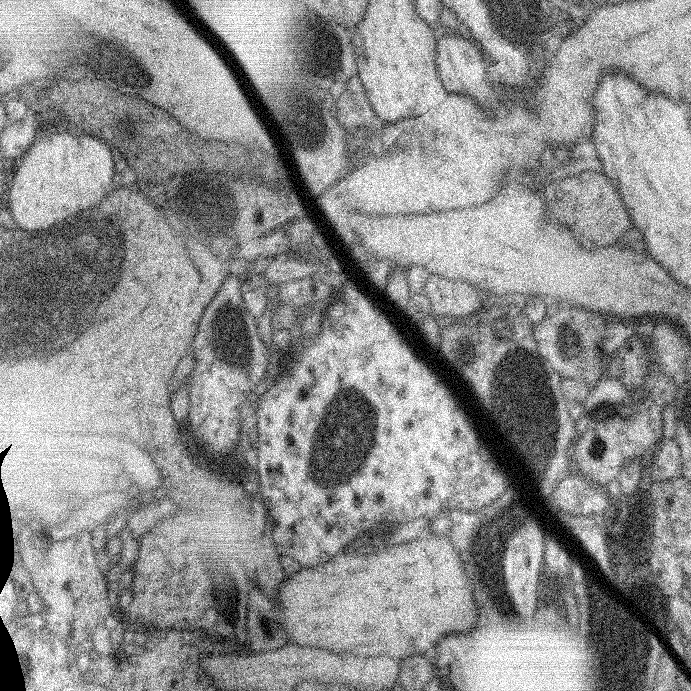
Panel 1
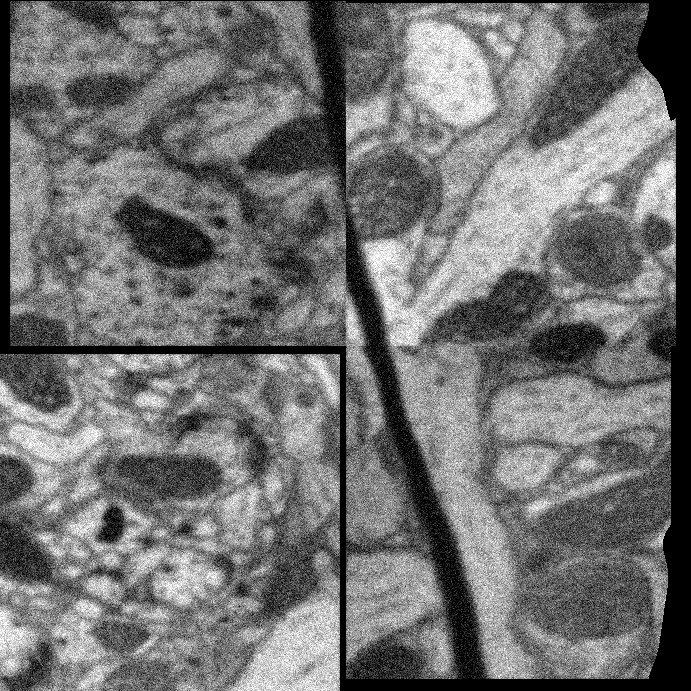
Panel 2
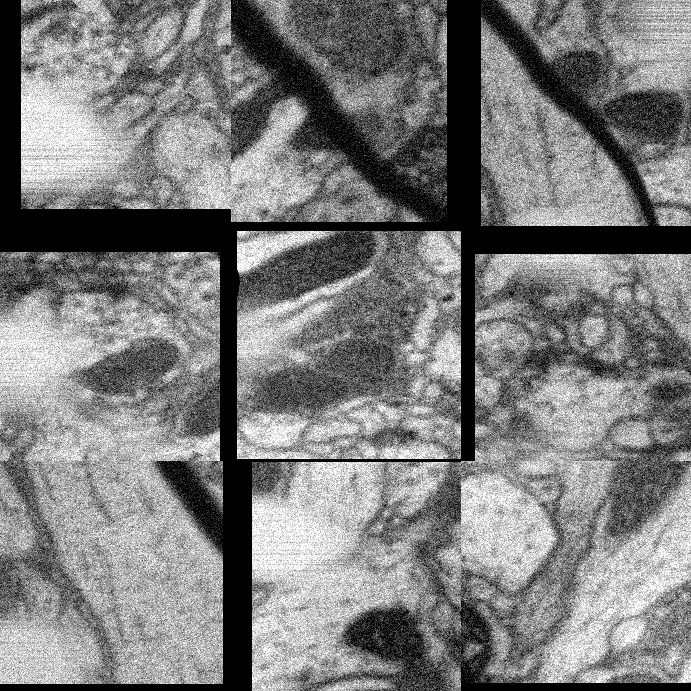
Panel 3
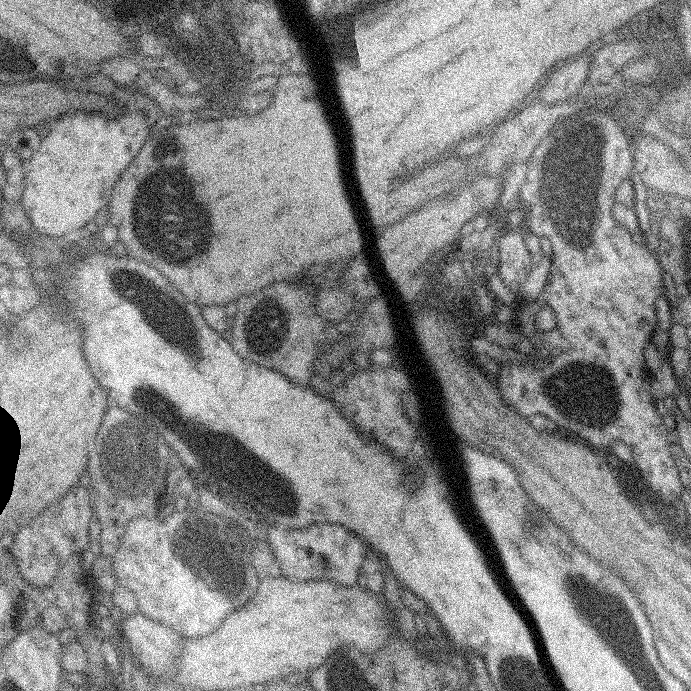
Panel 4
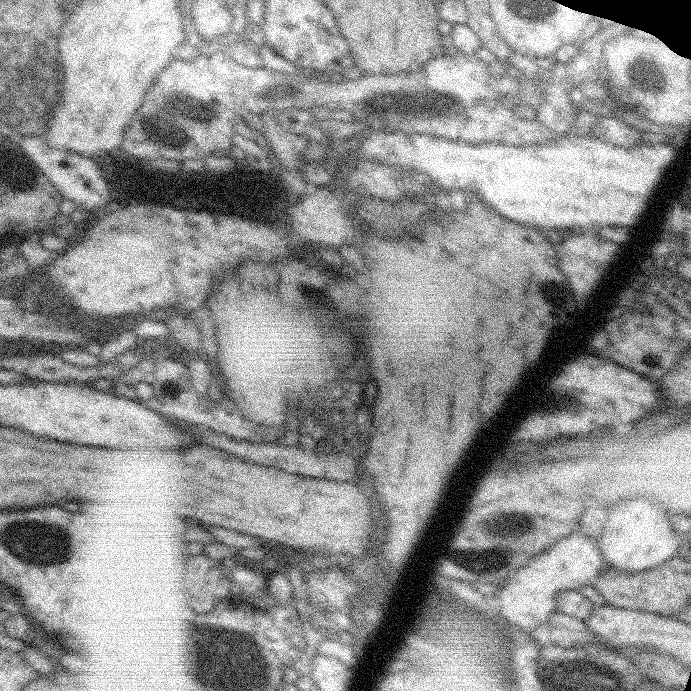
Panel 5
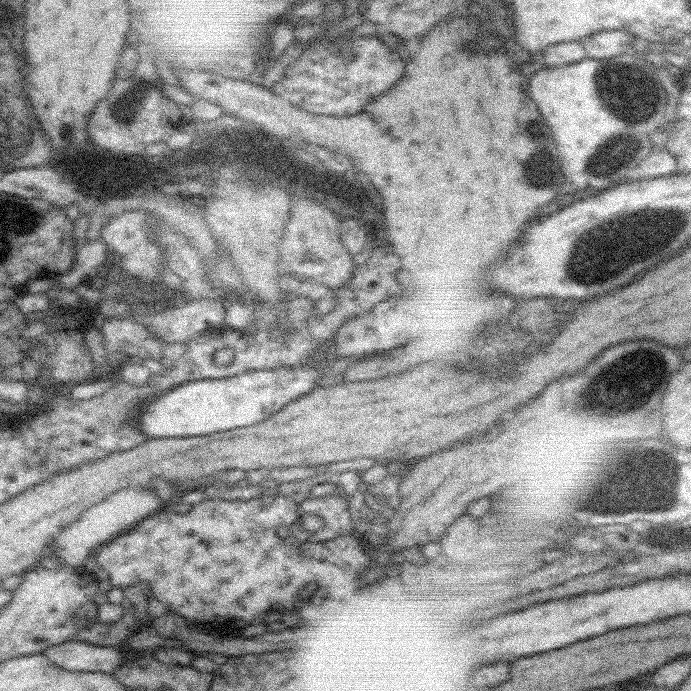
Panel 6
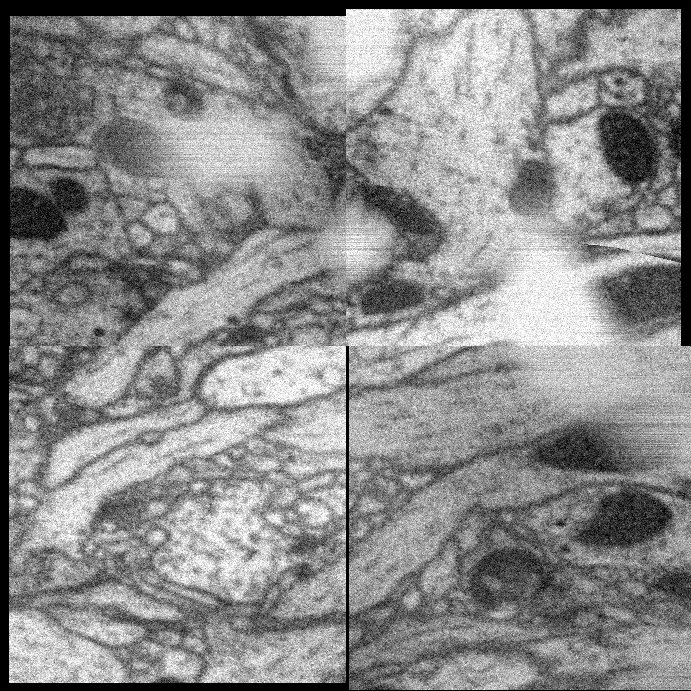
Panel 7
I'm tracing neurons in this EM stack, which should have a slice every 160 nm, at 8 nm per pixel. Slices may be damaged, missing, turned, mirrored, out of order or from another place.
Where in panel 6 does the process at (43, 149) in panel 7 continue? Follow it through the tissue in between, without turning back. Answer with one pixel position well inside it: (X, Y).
(44, 184)

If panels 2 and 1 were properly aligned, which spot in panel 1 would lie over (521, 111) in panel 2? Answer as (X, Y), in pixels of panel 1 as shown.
(96, 93)

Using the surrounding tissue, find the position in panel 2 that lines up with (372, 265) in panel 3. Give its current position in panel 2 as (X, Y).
(9, 442)

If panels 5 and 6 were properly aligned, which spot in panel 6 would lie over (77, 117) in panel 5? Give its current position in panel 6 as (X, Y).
(53, 138)

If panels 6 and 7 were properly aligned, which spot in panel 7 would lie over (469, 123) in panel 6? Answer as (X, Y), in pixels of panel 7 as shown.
(471, 148)

